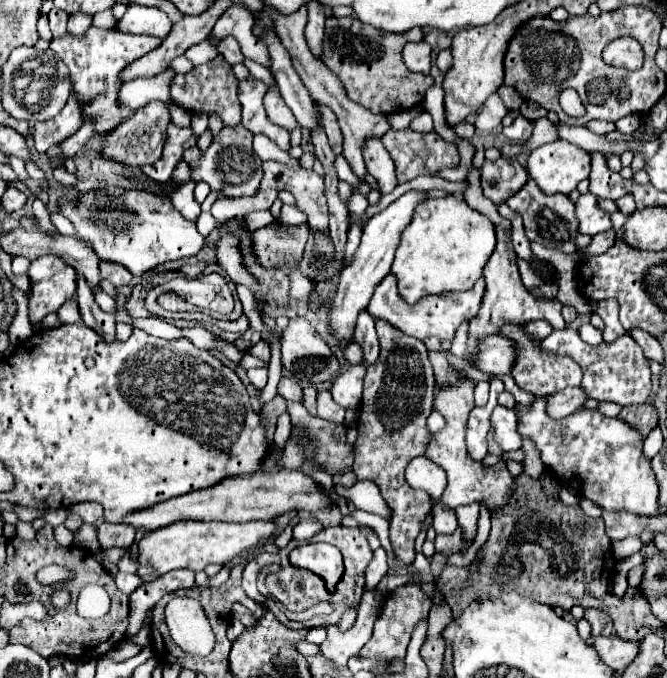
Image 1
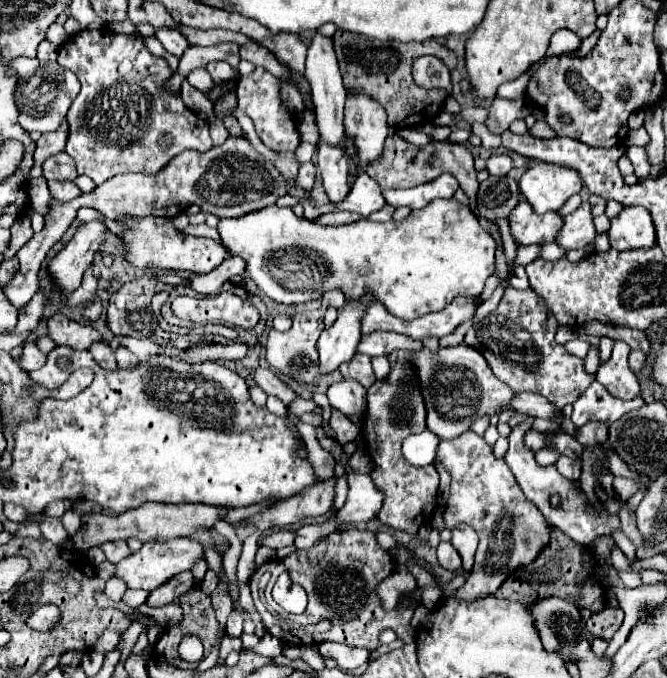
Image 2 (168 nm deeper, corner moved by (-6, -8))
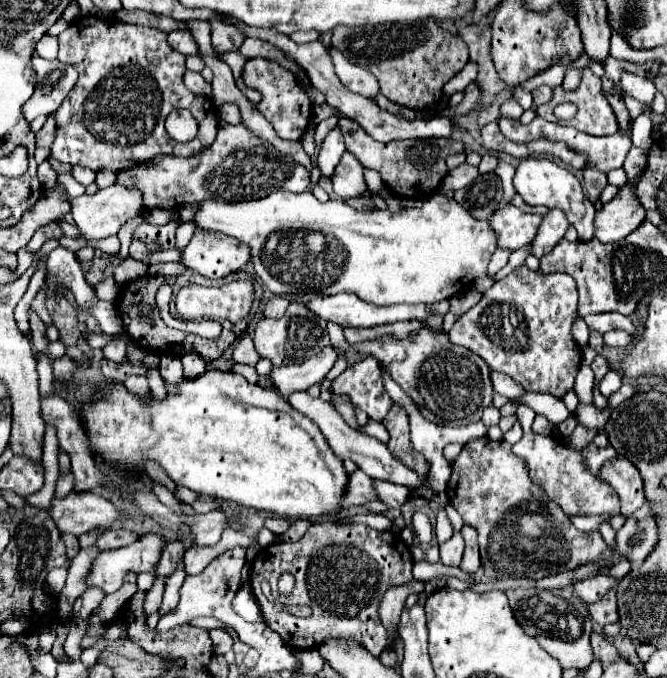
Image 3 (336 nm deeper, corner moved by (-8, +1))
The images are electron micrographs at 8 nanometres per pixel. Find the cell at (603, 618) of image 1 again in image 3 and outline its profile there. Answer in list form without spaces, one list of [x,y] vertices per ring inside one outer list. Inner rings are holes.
[[[610,589],[600,601],[590,603],[588,605],[588,613],[590,617],[602,627],[608,623],[616,623],[618,621],[618,605],[616,605],[616,591]]]

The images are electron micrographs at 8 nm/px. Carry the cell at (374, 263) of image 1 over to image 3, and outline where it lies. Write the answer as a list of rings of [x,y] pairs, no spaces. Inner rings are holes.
[[[328,345],[314,359],[308,359],[300,365],[276,367],[268,373],[268,377],[272,381],[272,387],[280,395],[290,395],[294,391],[306,391],[314,383],[322,381],[334,363],[336,363],[336,351]]]

